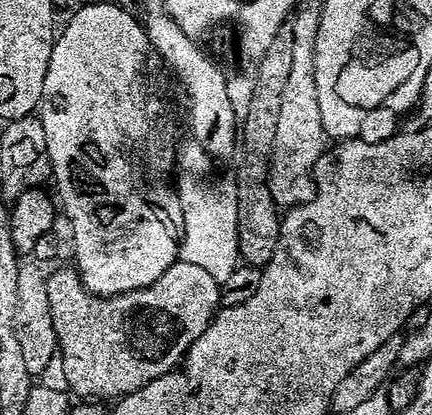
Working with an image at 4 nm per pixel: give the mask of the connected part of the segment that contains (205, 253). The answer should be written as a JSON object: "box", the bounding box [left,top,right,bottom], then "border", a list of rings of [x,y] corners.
{"box":[174,141,240,281],"border":[[[188,141],[188,144],[185,147],[181,146],[178,151],[178,171],[180,167],[180,176],[175,176],[174,179],[174,191],[180,194],[180,215],[178,211],[178,219],[184,222],[184,235],[179,236],[178,239],[178,259],[181,263],[189,263],[190,265],[199,265],[201,269],[206,269],[206,273],[210,273],[210,277],[214,277],[217,281],[221,281],[226,277],[229,277],[230,273],[234,272],[236,267],[238,266],[238,260],[240,259],[240,253],[238,249],[238,225],[236,222],[238,221],[238,213],[236,212],[236,195],[230,190],[227,191],[224,187],[215,187],[212,183],[200,183],[200,178],[203,177],[204,174],[208,171],[208,163],[210,164],[209,156],[205,155],[203,147],[200,146],[199,143],[195,141]]]}

